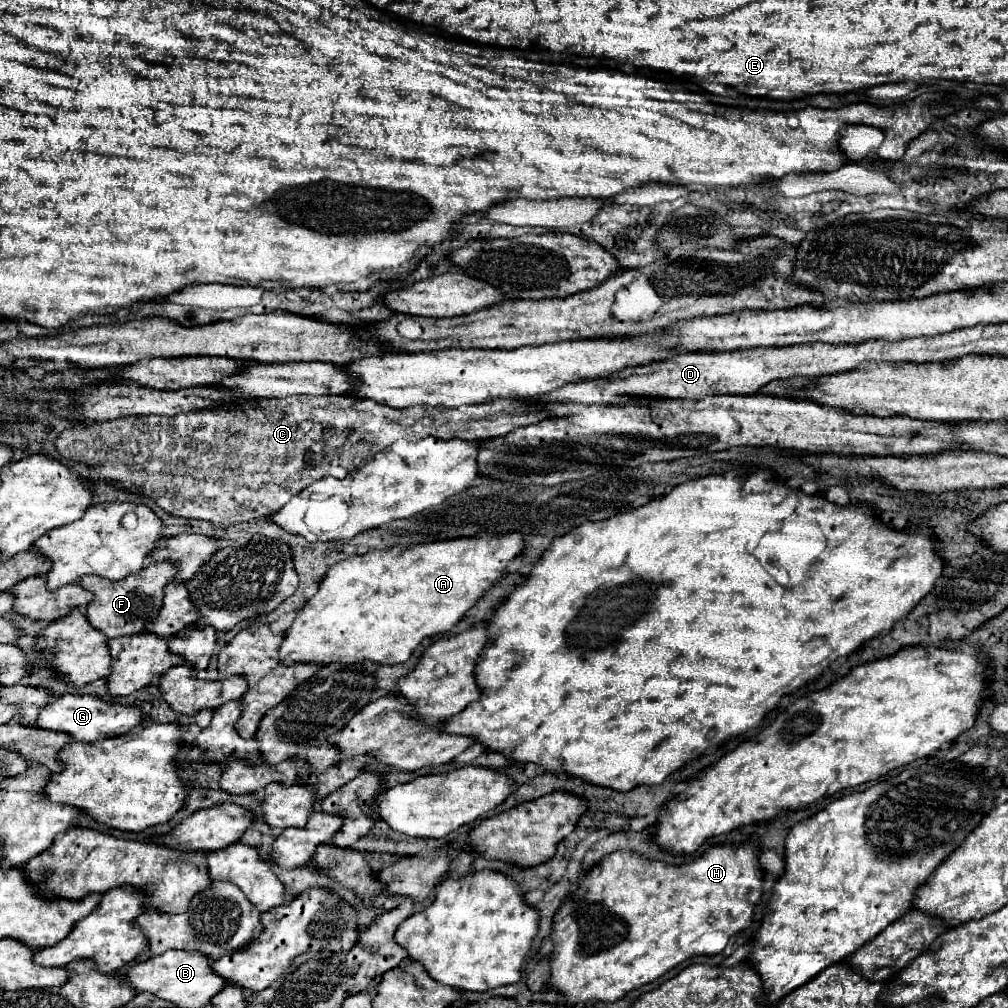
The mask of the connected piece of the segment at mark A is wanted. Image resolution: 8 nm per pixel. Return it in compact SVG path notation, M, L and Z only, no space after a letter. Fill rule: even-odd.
M509 533L497 537L473 537L421 543L411 547L393 547L385 551L371 551L349 557L333 567L319 583L319 591L297 613L293 625L285 633L279 647L277 661L283 665L315 663L353 665L361 661L375 661L379 665L405 663L413 649L425 639L447 633L477 599L505 575L505 567L523 549L523 535Z

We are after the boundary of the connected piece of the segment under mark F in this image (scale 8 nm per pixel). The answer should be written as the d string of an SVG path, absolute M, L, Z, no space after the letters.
M151 563L137 575L131 575L121 583L109 583L109 579L97 579L97 575L85 575L77 581L83 589L93 593L85 617L107 639L141 633L143 627L157 617L163 603L163 587L169 581L173 581L173 577L175 577L173 563Z

